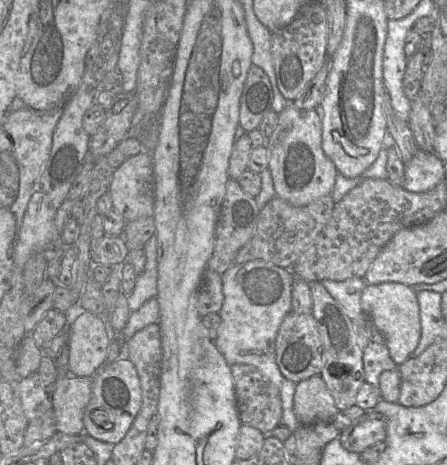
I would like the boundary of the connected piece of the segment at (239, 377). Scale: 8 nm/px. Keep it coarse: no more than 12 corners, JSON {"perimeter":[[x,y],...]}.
{"perimeter":[[254,366],[230,368],[241,423],[269,435],[278,388]]}

